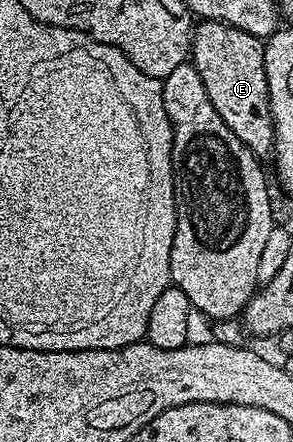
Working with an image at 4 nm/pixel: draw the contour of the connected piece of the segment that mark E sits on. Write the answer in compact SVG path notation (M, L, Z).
M199 21L194 26L190 58L204 80L204 92L212 100L212 108L220 112L220 120L236 132L238 139L259 160L265 159L274 148L274 121L268 100L268 78L264 64L266 51L263 39L253 38L235 26L223 22Z

